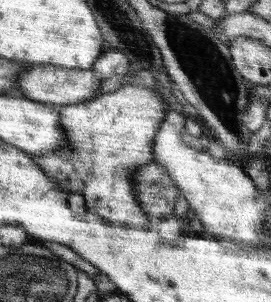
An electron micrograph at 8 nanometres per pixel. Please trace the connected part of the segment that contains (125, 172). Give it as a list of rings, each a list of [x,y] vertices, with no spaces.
[[[138,84],[122,85],[121,88],[98,96],[82,104],[72,104],[59,107],[61,126],[67,135],[69,149],[59,149],[46,155],[31,155],[33,160],[44,170],[61,188],[68,192],[79,193],[84,197],[86,209],[98,214],[115,226],[123,228],[148,228],[152,223],[148,221],[147,213],[143,212],[135,196],[133,175],[143,165],[150,163],[153,156],[153,140],[157,137],[161,123],[167,117],[167,107],[152,89]]]

